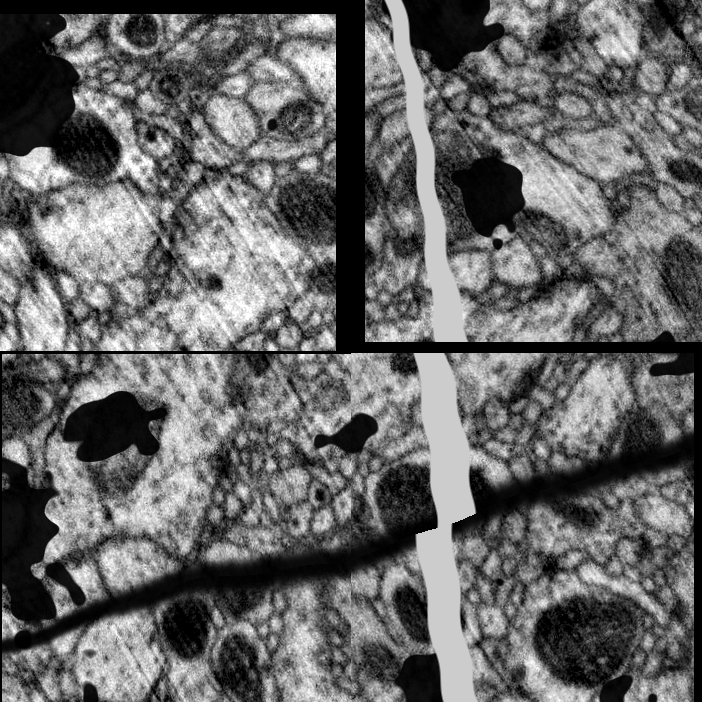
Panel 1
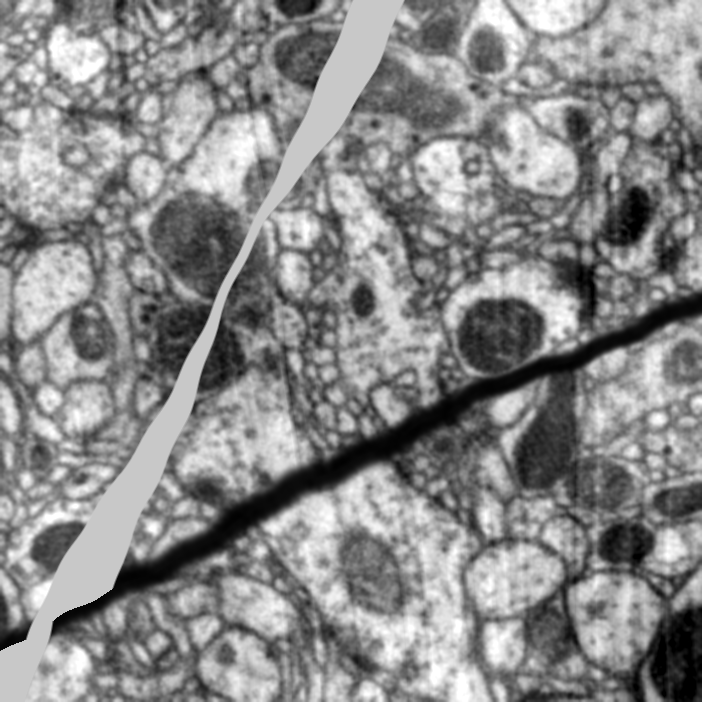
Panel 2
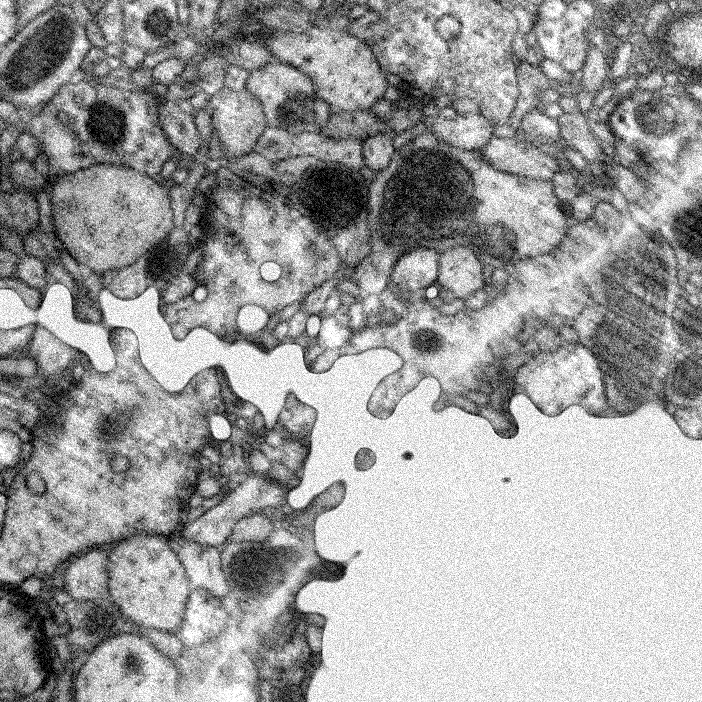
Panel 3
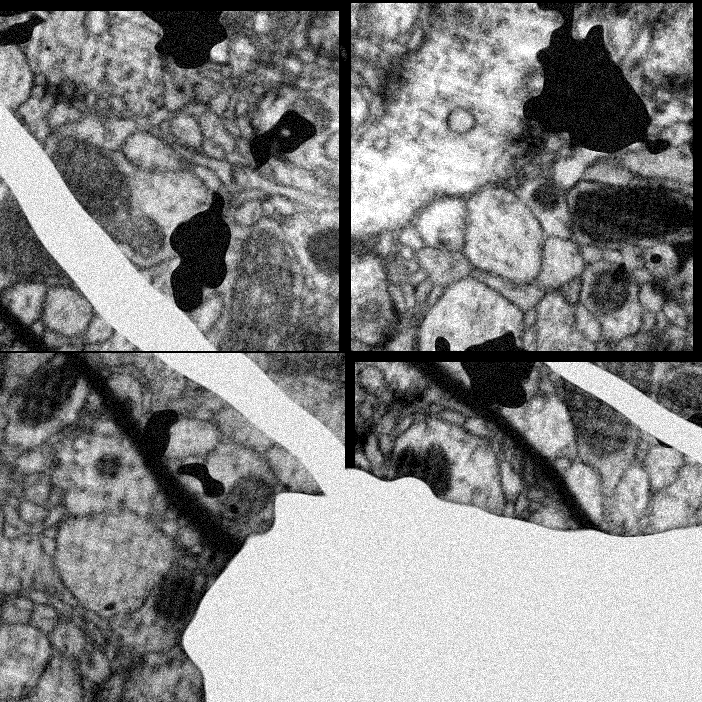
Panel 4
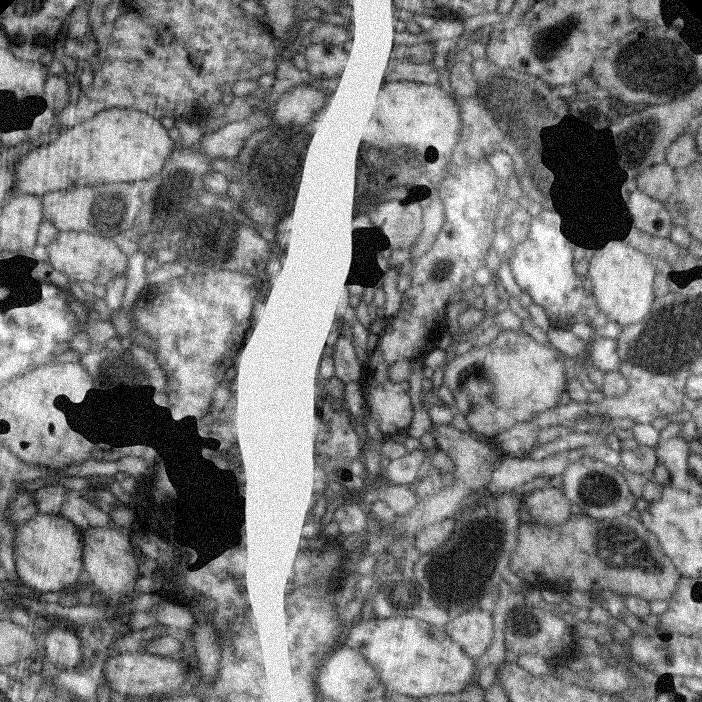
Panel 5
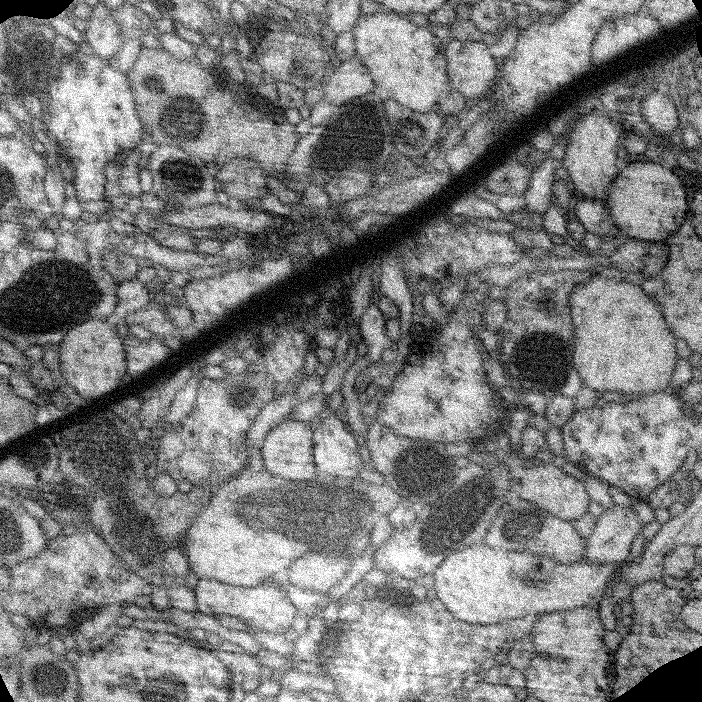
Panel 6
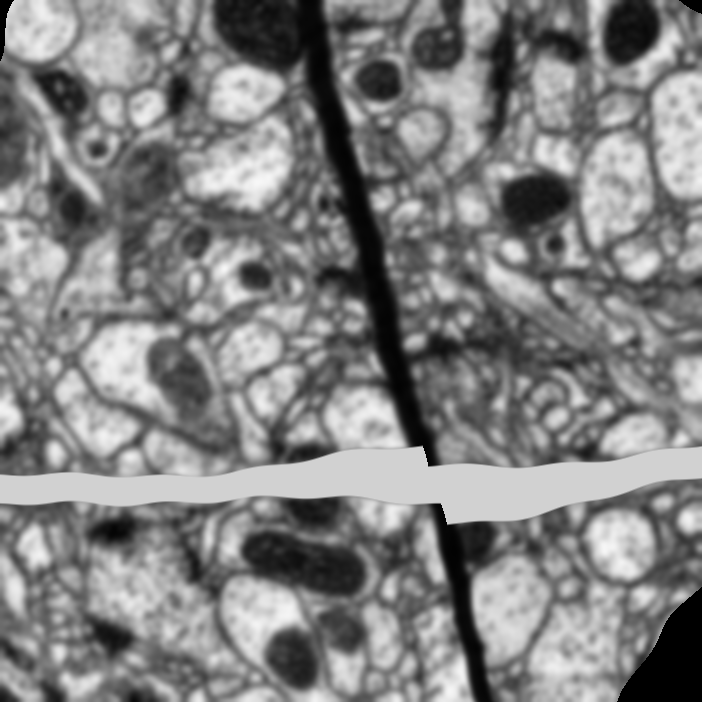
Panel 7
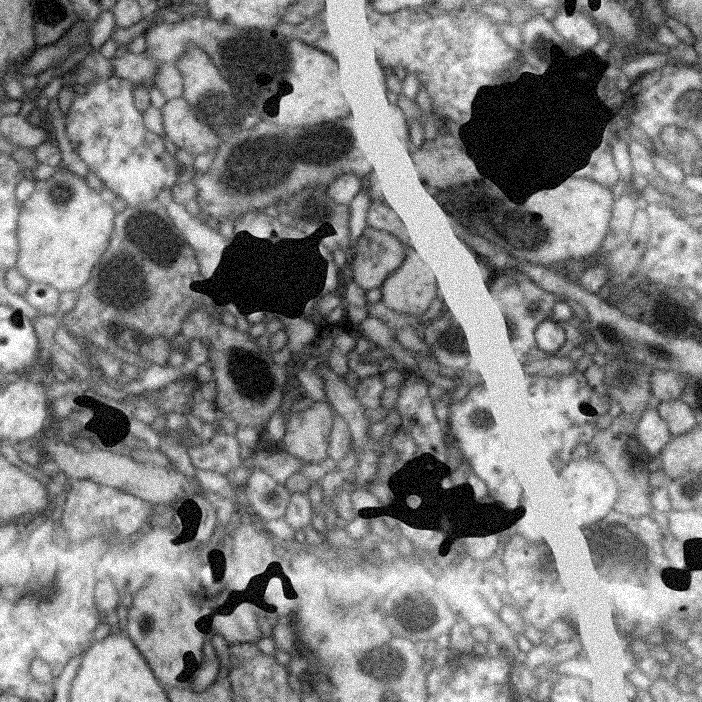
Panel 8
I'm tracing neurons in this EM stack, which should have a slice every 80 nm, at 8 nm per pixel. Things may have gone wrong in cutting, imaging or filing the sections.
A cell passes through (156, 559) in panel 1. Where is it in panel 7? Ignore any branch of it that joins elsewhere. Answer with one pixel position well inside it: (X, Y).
(616, 189)

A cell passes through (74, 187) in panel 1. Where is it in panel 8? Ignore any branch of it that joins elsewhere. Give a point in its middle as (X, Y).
(65, 228)

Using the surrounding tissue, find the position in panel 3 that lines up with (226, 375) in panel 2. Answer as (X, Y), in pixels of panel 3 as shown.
(315, 218)

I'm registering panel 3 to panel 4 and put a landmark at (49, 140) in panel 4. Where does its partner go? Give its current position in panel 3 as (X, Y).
(399, 145)

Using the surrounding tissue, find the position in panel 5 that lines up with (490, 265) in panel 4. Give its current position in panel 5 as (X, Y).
(418, 684)

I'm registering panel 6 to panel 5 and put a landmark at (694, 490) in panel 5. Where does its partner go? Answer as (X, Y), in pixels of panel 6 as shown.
(82, 145)

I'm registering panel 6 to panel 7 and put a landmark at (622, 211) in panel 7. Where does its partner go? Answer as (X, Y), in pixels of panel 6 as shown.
(417, 58)

